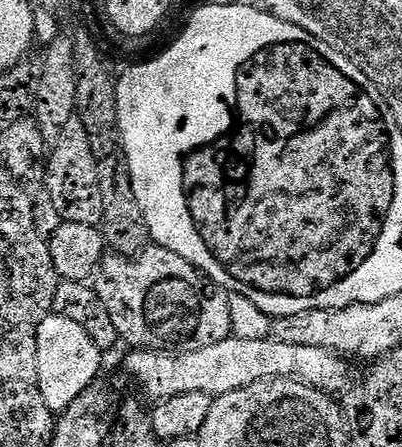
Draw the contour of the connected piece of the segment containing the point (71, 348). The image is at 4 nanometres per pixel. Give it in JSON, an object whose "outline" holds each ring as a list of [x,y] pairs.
{"outline":[[[54,313],[42,320],[37,329],[37,371],[47,408],[54,412],[66,410],[84,390],[90,389],[101,370],[101,358],[103,351],[79,324],[75,324],[75,320]]]}

